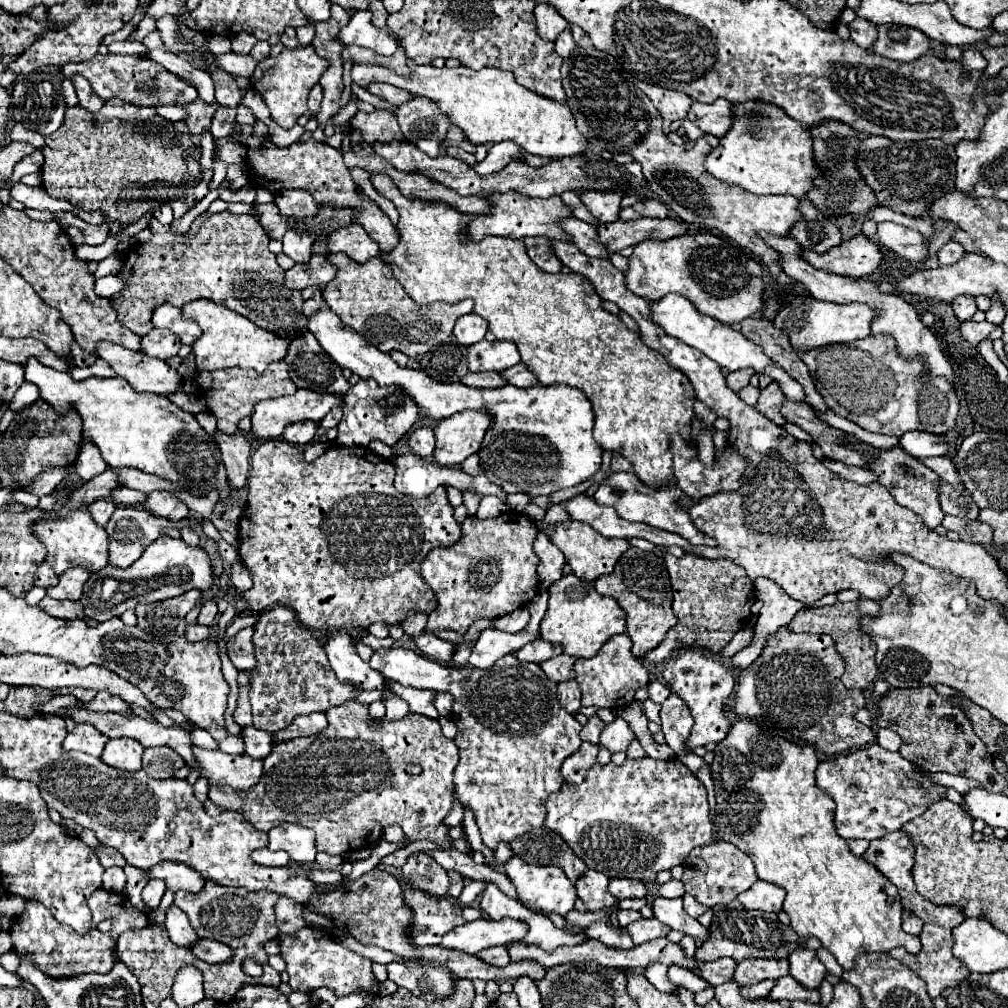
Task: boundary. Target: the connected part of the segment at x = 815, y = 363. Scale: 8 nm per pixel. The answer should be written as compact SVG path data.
M889 335L819 347L801 353L801 359L809 367L815 387L829 409L857 423L865 431L895 437L901 437L905 431L947 435L955 427L959 399L947 379L929 377L917 359L907 361L899 357L895 341Z

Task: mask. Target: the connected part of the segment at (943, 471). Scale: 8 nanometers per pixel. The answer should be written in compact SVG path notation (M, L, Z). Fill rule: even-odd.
M947 457L923 459L923 463L925 463L927 467L931 467L931 469L935 469L935 471L941 475L941 479L945 479L949 485L953 485L953 487L961 487L961 489L965 491L965 485L961 483L961 479L959 479L959 475L957 475L955 465L953 465Z

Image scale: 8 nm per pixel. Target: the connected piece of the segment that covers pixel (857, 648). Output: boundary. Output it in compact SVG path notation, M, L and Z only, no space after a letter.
M859 599L853 603L835 603L831 607L817 607L811 611L799 611L793 621L789 623L789 627L797 633L827 633L835 639L837 651L841 653L841 657L845 659L847 667L843 673L843 683L849 689L867 689L875 679L881 677L881 671L877 671L875 665L875 643L873 639L869 639L869 635L865 635L865 631L861 631L859 621L863 617L877 617L879 615L879 603L871 601L871 599Z

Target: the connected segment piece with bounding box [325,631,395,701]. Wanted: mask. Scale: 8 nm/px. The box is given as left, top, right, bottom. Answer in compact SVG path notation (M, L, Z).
M337 631L337 633L329 635L329 639L325 641L325 651L327 651L327 659L331 663L331 669L335 671L339 681L349 683L349 685L353 685L357 689L363 689L363 691L375 689L375 691L381 693L381 701L385 701L387 697L395 695L387 687L385 677L381 673L373 671L355 653L355 647L351 643L351 635L347 631Z

